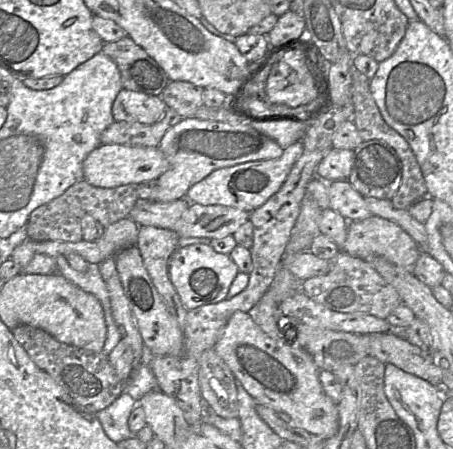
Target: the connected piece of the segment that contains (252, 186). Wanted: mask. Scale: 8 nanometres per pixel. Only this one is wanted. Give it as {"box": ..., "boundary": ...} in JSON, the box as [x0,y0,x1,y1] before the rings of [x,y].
{"box":[185,140,303,213],"boundary":[[[300,140],[284,148],[282,155],[278,158],[246,162],[214,170],[204,179],[194,184],[186,192],[185,197],[191,203],[204,206],[222,205],[251,213],[281,188],[292,166],[302,155],[302,152],[303,147]]]}

